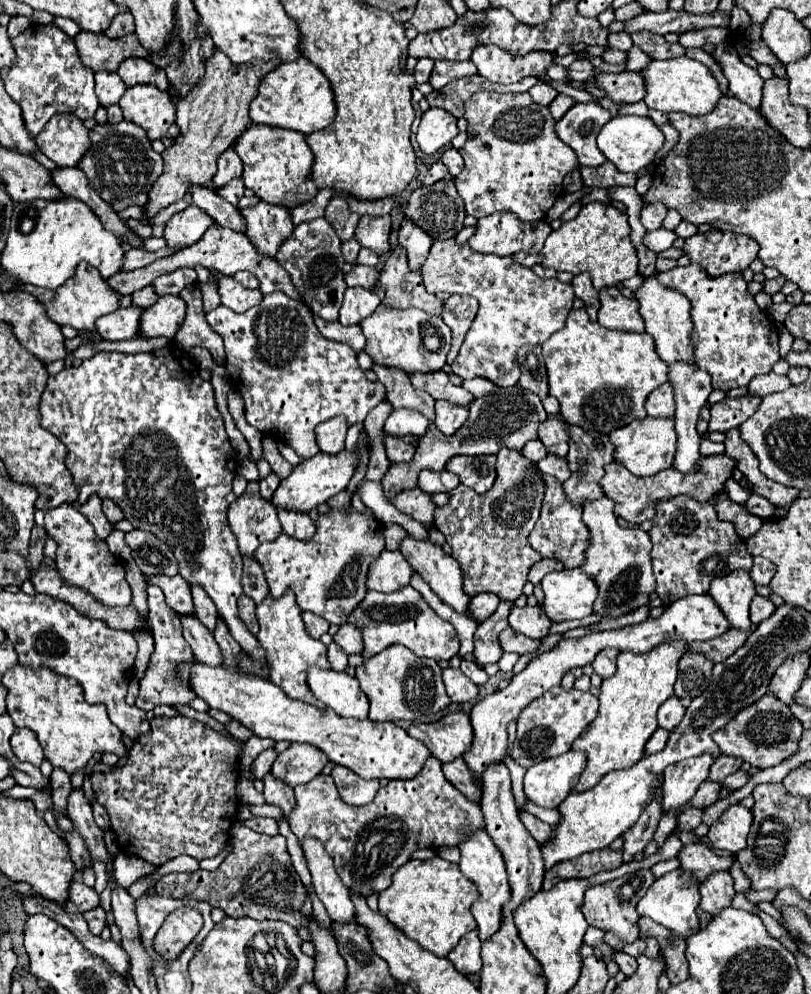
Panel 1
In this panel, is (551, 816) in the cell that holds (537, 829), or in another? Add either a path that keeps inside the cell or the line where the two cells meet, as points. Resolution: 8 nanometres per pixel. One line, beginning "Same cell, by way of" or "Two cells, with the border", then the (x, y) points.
Two cells, with the border (523, 810), (525, 810), (525, 812), (531, 813), (540, 821), (543, 821), (544, 823), (547, 823), (548, 825), (555, 827)

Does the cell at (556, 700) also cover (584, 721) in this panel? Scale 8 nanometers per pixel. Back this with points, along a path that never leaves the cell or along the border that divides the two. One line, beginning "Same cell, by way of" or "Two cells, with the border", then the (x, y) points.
Same cell, by way of (568, 707)

